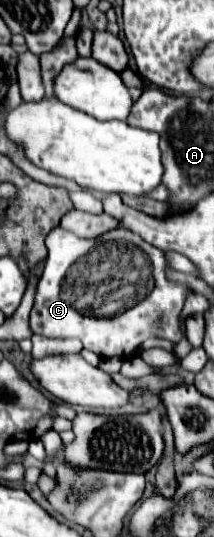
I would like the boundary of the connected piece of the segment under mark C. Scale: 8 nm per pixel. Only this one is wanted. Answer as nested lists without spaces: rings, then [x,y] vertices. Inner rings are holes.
[[[57,226],[49,232],[45,246],[49,254],[29,318],[33,334],[41,334],[45,338],[79,338],[85,350],[91,350],[101,358],[119,360],[133,358],[147,338],[165,338],[173,344],[183,338],[181,312],[191,286],[185,282],[175,282],[167,276],[169,262],[163,250],[147,244],[141,236],[127,232],[123,226],[91,240],[79,238]]]

